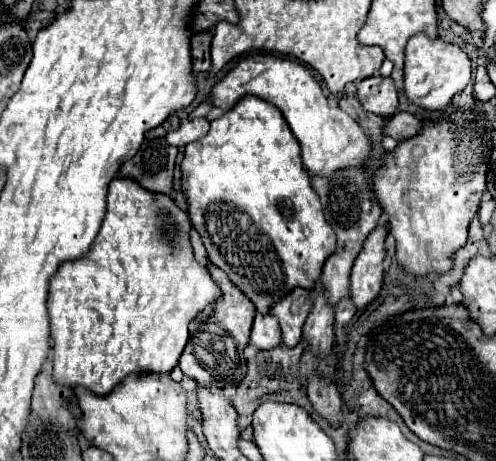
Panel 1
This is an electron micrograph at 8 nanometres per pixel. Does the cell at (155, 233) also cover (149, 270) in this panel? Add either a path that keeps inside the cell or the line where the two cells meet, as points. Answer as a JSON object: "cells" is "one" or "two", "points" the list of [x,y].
{"cells":"one","points":[[144,264]]}

